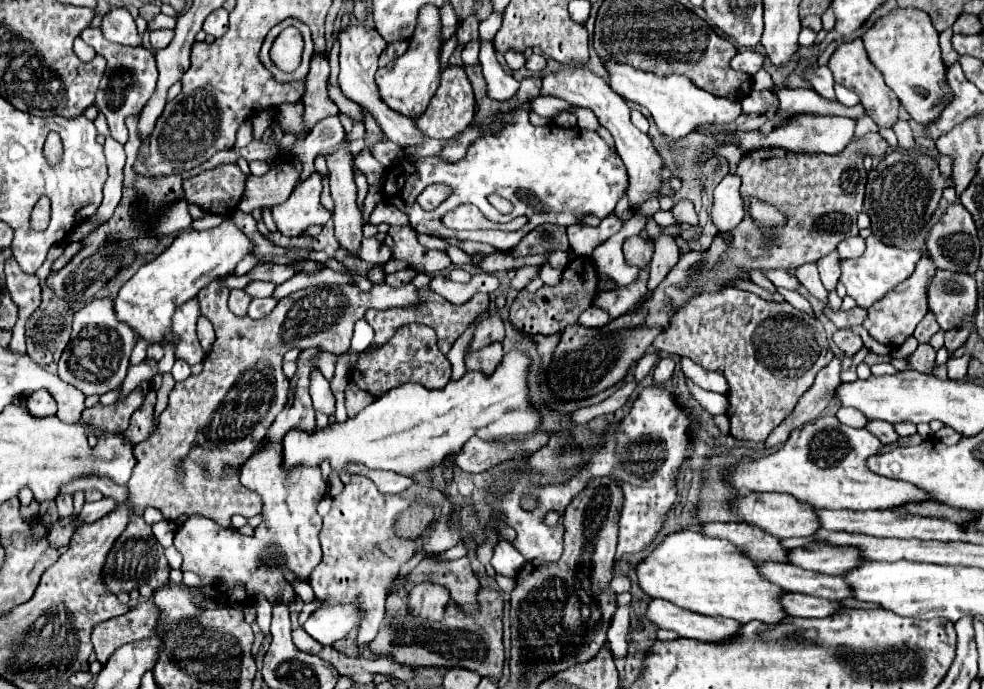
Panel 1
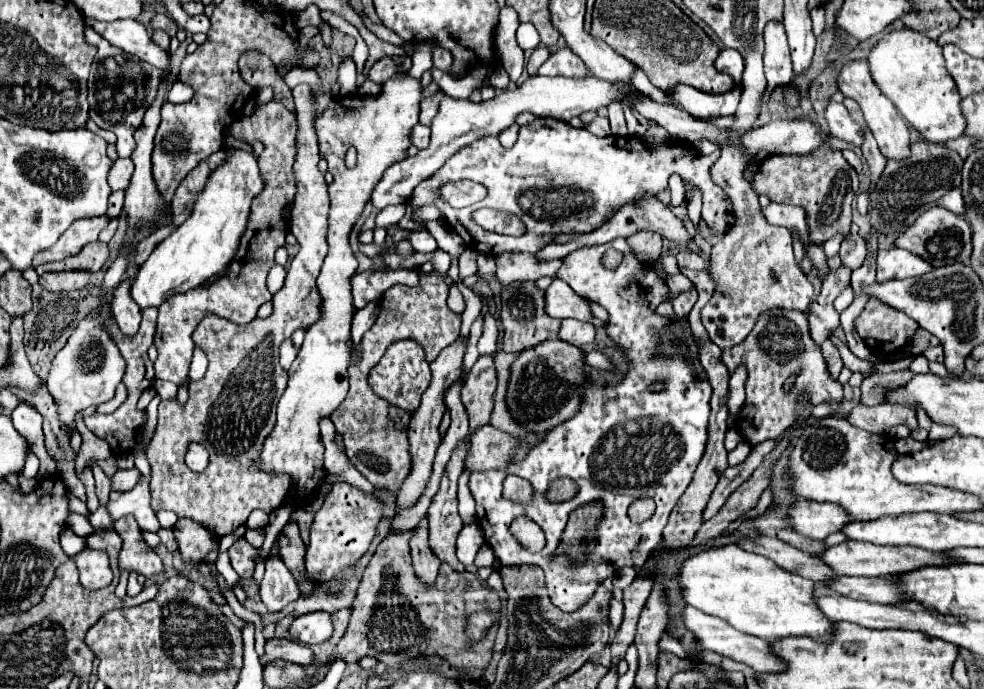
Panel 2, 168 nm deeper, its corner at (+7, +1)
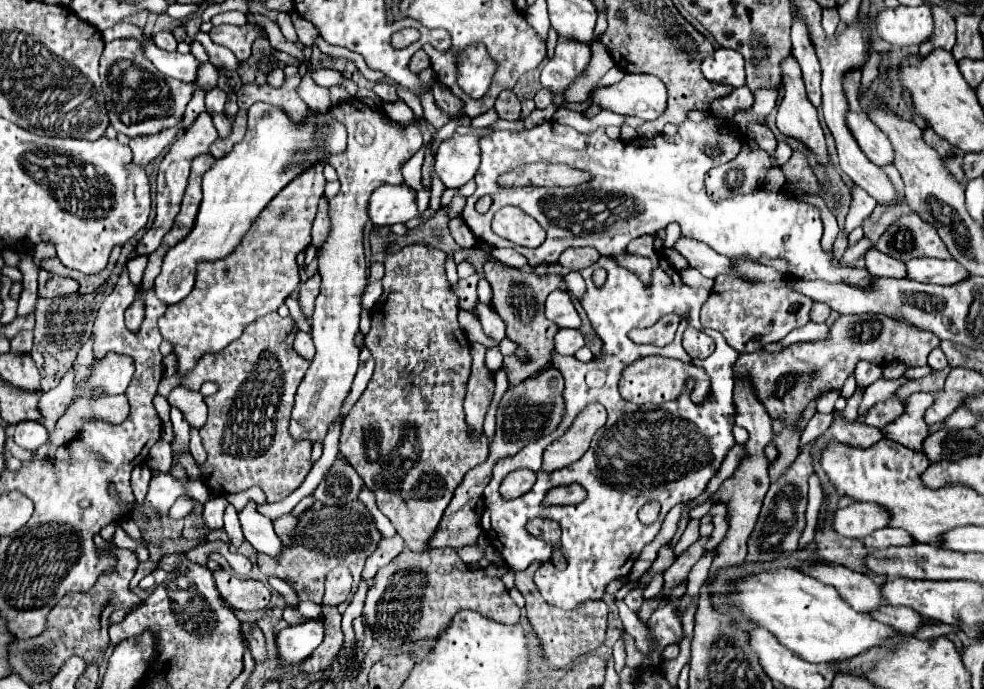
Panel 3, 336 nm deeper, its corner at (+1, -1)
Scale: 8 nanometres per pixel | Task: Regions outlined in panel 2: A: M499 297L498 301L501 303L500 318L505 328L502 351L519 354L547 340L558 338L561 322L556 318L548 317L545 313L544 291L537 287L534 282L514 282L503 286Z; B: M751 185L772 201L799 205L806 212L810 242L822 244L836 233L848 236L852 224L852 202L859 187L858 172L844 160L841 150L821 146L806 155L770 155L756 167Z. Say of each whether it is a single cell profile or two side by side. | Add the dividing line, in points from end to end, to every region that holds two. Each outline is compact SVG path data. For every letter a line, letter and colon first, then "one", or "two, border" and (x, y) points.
A: one
B: one

